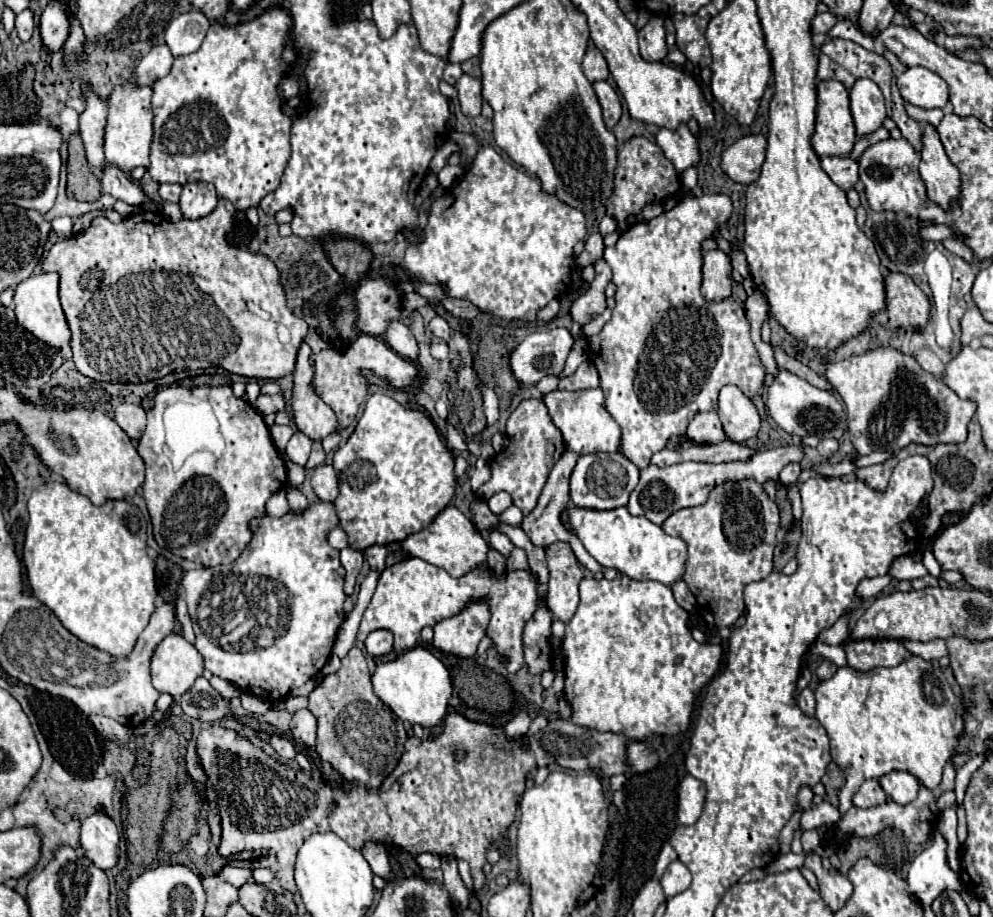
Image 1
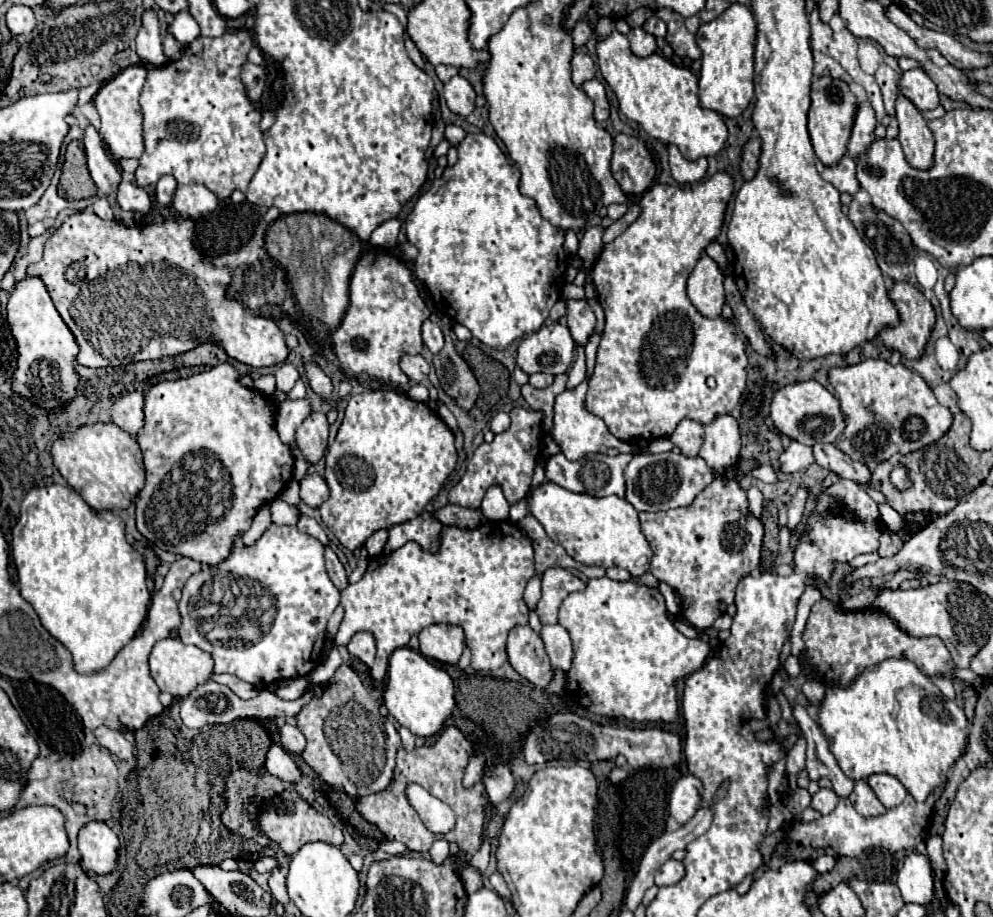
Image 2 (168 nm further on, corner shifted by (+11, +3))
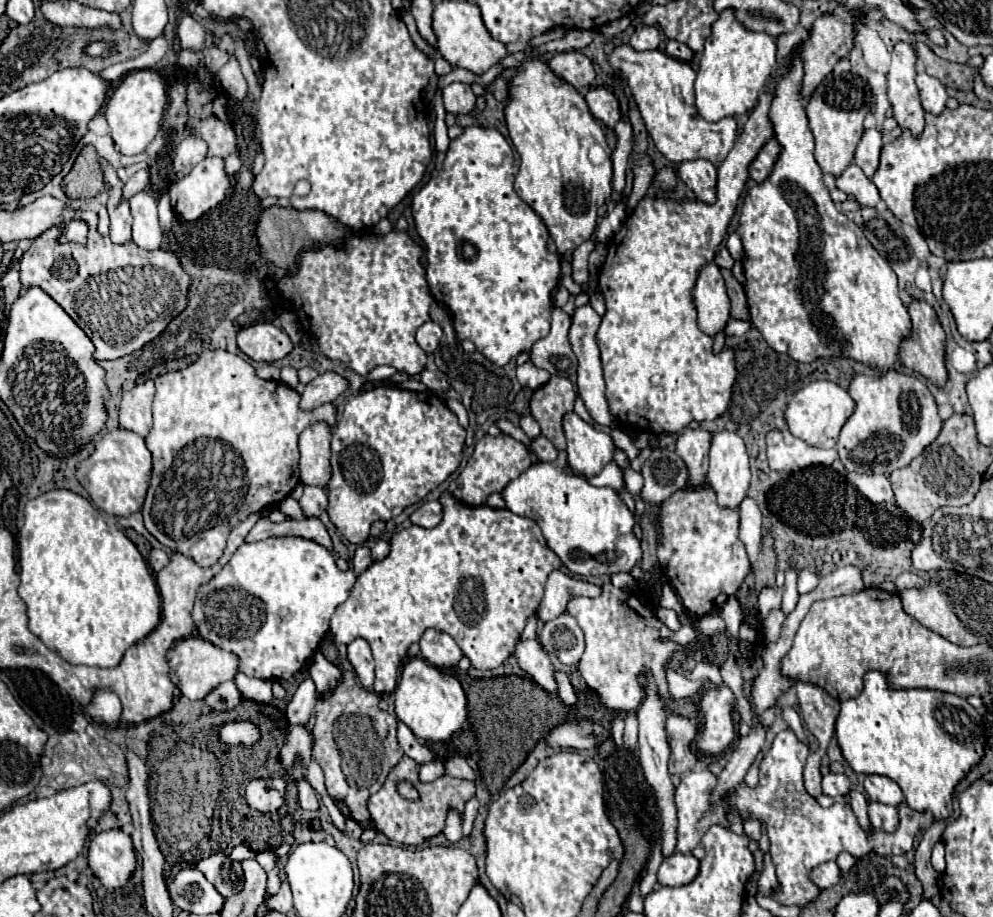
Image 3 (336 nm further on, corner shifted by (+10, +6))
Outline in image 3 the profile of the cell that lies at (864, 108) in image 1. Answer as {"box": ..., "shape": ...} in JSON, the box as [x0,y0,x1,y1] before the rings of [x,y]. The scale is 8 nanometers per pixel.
{"box":[854,129,882,177],"shape":[[[866,129],[862,133],[862,139],[858,141],[858,147],[856,147],[856,153],[854,153],[854,161],[868,177],[872,177],[876,167],[878,167],[880,149],[882,149],[880,131],[878,129]]]}

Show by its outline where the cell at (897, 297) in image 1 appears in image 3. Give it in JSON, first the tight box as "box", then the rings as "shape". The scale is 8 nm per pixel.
{"box":[900,299,948,387],"shape":[[[914,299],[910,305],[908,305],[908,311],[910,311],[910,319],[912,319],[912,333],[908,339],[904,339],[904,343],[900,345],[900,361],[908,367],[908,369],[914,369],[918,371],[920,375],[928,377],[932,383],[936,383],[938,387],[944,387],[946,379],[948,379],[948,373],[946,373],[946,365],[944,365],[944,329],[936,317],[936,311],[932,309],[932,305],[928,305],[926,301],[920,301],[920,299]]]}

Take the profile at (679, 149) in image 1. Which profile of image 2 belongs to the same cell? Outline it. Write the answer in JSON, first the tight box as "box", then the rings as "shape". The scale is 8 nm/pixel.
{"box":[669,146,707,184],"shape":[[[669,146],[669,166],[671,174],[679,184],[693,184],[701,180],[707,172],[707,158],[699,158],[695,162],[689,162],[681,156],[681,152],[675,146]]]}

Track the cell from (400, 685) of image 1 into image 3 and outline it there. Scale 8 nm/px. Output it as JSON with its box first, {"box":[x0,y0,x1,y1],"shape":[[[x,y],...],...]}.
{"box":[394,657,466,741],"shape":[[[412,657],[402,665],[394,697],[394,711],[398,719],[406,723],[420,739],[446,741],[462,729],[466,721],[466,695],[460,681],[420,657]]]}

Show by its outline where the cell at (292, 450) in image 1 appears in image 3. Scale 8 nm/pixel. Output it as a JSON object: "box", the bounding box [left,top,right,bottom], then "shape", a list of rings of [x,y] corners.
{"box":[300,373,348,411],"shape":[[[324,373],[318,375],[314,381],[310,381],[302,393],[300,409],[312,411],[324,403],[332,403],[344,389],[348,387],[346,379],[338,373]]]}

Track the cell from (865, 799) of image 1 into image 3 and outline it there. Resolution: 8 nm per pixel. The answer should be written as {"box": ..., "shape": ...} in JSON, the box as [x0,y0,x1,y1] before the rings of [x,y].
{"box":[868,801,898,831],"shape":[[[868,801],[868,817],[874,829],[894,831],[894,827],[898,825],[898,809],[878,801]]]}

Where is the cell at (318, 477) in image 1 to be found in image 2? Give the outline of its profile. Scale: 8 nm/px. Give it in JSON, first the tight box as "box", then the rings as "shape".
{"box":[301,474,329,506],"shape":[[[305,474],[301,480],[301,500],[307,506],[321,506],[329,498],[329,488],[327,482],[319,474]]]}

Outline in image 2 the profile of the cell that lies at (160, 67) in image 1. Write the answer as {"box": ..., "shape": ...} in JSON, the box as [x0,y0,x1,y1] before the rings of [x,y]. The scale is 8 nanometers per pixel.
{"box":[135,8,165,66],"shape":[[[153,8],[143,12],[141,30],[137,32],[135,42],[137,42],[137,54],[143,60],[147,60],[155,66],[165,64],[165,54],[161,48],[161,24],[159,24],[157,12]]]}

